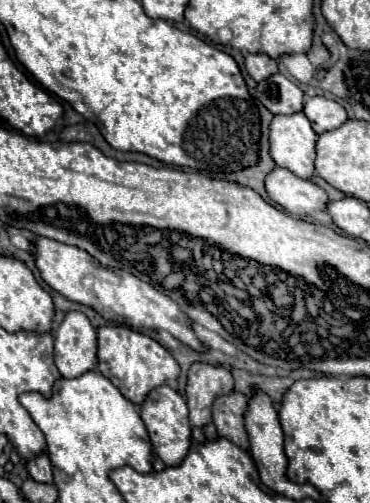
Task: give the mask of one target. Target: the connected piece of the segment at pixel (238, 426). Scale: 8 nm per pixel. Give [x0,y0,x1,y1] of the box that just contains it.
[213,393,249,451]

